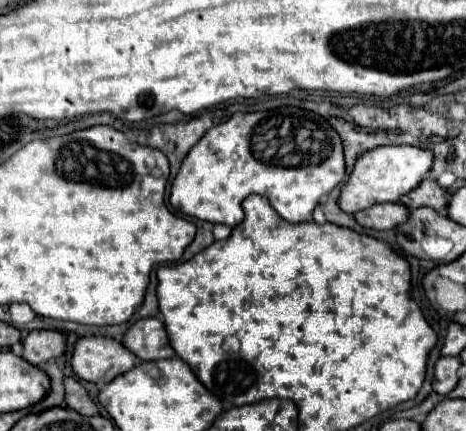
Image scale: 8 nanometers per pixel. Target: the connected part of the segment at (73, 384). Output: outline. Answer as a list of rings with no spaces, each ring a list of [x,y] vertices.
[[[67,377],[65,379],[65,403],[69,409],[79,411],[81,415],[99,415],[99,409],[95,405],[95,401],[89,397],[89,391],[79,383],[79,379],[75,377]]]

